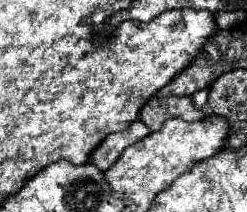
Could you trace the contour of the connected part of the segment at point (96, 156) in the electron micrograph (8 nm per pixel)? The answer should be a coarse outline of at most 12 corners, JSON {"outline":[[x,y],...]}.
{"outline":[[141,121],[107,135],[89,155],[101,171],[127,147],[141,141],[149,129]]}

